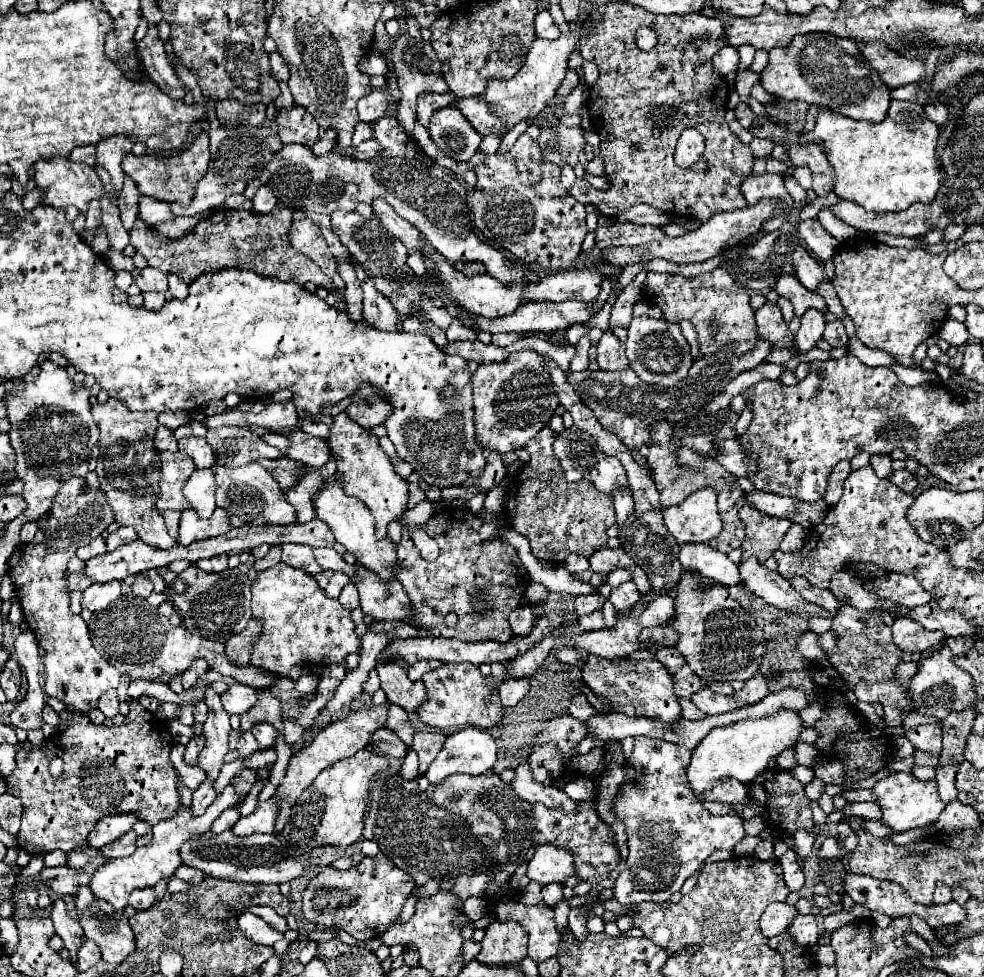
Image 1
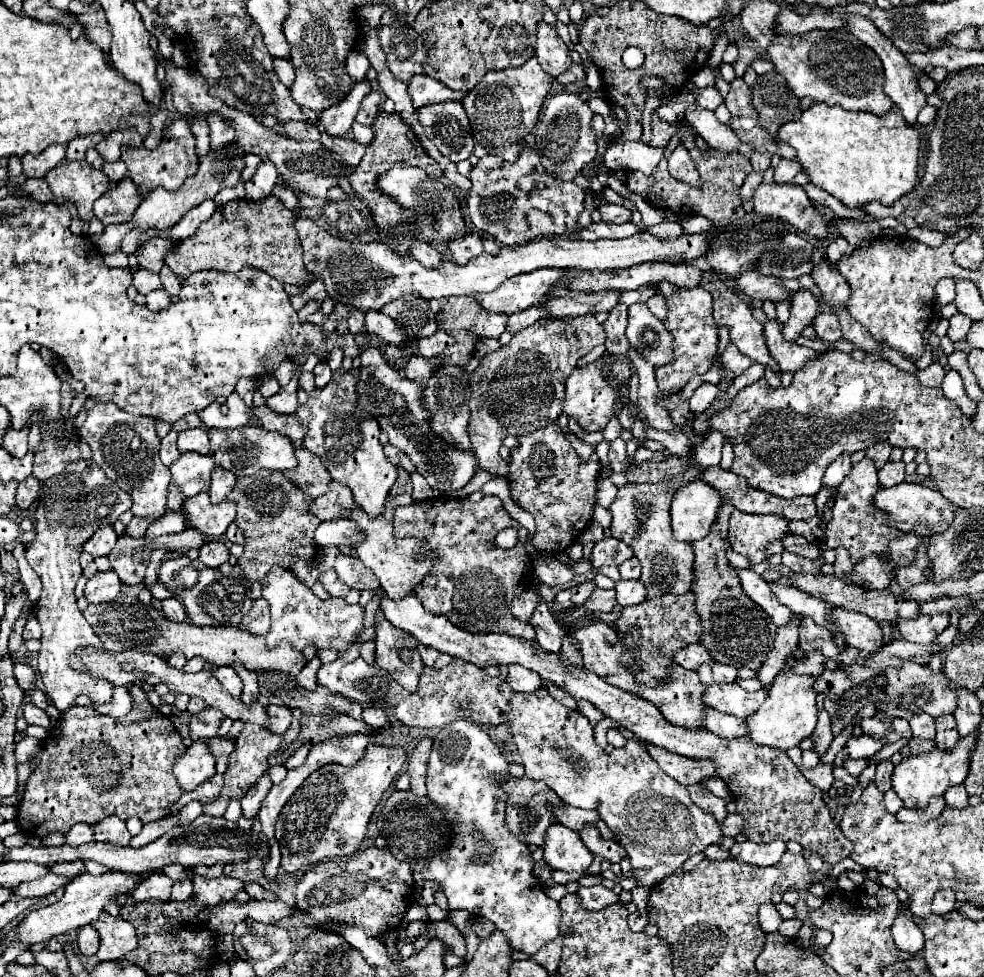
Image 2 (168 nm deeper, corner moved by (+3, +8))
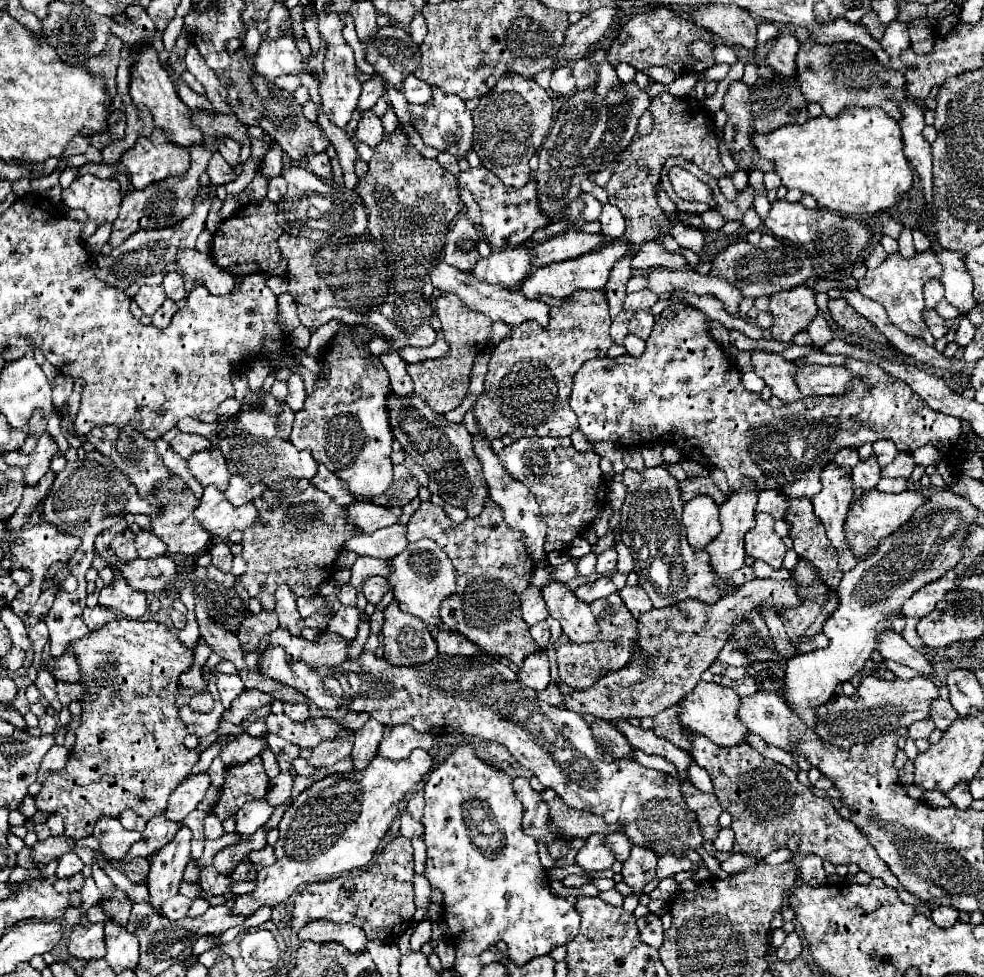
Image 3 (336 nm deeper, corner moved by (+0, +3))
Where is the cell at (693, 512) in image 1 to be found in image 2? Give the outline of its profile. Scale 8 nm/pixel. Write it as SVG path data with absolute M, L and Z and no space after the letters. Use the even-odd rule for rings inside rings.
M702 480L682 486L670 508L674 538L680 542L696 542L698 538L704 538L716 520L720 504L722 498L718 498L718 492Z

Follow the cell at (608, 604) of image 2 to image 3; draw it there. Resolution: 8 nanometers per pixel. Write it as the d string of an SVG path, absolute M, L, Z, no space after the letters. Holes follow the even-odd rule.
M613 593L605 599L597 599L589 607L591 607L591 611L599 623L599 629L601 629L599 641L576 644L568 640L567 643L557 649L559 677L561 677L561 681L571 685L573 689L591 687L593 683L597 683L605 675L605 671L615 671L615 669L625 667L629 661L631 649L633 649L633 643L639 637L637 621L633 619L629 609L621 601L619 593Z

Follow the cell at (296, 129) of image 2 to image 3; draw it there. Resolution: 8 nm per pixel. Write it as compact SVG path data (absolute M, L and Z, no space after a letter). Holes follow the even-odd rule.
M309 151L309 155L305 159L307 159L307 163L309 163L309 167L313 169L315 175L319 175L325 181L331 181L331 163L329 163L329 157L327 157L325 151L321 151L321 153Z

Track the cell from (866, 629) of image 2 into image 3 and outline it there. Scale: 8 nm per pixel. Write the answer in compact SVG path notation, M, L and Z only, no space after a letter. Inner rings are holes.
M891 629L883 631L883 635L877 637L875 651L879 651L885 659L913 667L919 675L933 675L933 667L927 663L927 659L917 649L913 649L899 633Z

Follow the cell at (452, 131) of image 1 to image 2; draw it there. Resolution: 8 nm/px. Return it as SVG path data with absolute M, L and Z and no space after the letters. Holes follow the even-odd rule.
M460 102L428 104L416 110L426 136L452 162L462 162L472 156L474 138L466 110Z

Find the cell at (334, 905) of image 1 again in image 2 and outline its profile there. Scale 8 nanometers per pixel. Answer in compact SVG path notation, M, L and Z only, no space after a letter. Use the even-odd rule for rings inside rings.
M366 848L362 854L338 862L320 862L306 872L296 884L296 906L314 914L314 918L342 918L342 922L358 922L366 934L380 936L396 930L406 910L416 902L416 888L408 862L396 860L386 848ZM386 858L386 864L378 862Z

